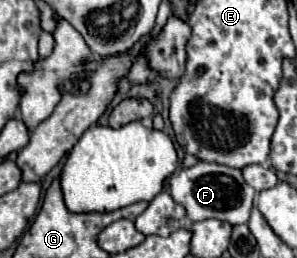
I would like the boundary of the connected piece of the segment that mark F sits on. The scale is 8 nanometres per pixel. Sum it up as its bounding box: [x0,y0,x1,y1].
[170,163,256,225]

